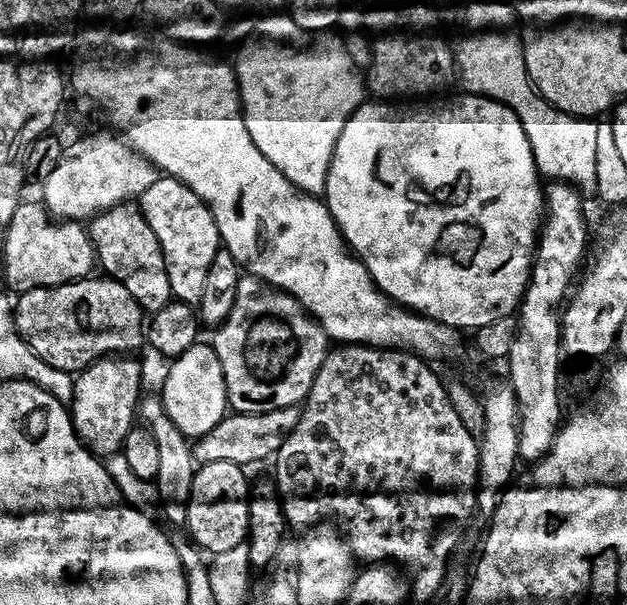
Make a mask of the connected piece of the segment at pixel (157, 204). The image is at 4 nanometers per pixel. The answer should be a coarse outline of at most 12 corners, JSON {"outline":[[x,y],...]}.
{"outline":[[169,176],[142,194],[171,295],[197,304],[220,248],[212,212]]}

